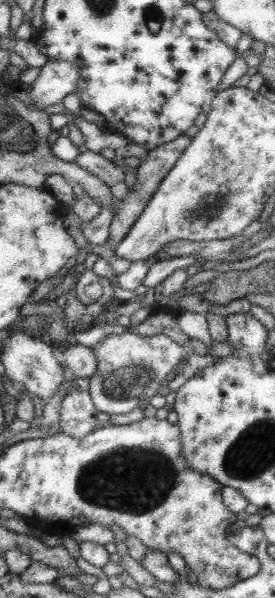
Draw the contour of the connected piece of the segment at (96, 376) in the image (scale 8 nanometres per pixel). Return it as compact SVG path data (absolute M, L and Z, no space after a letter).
M129 330L121 334L108 334L91 349L96 368L88 377L87 393L94 408L109 415L126 414L162 392L162 380L166 374L173 372L181 360L185 362L192 352L187 339L173 340L160 332L154 336L142 336Z

